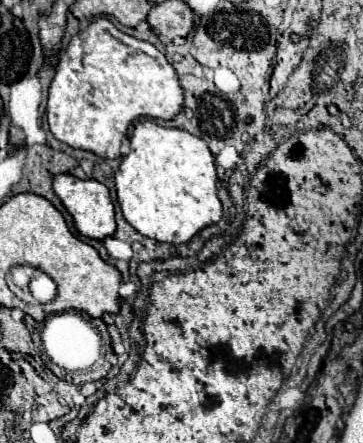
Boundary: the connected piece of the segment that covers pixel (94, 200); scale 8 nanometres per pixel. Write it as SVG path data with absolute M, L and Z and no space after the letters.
M70 173L66 175L60 175L56 177L54 181L54 191L56 195L62 199L62 203L66 205L68 213L72 215L74 219L74 225L76 229L80 231L80 235L88 237L88 239L106 239L106 237L112 237L114 231L116 231L116 219L114 219L114 205L112 205L112 197L110 197L110 191L104 183L96 181L96 179L78 179Z

